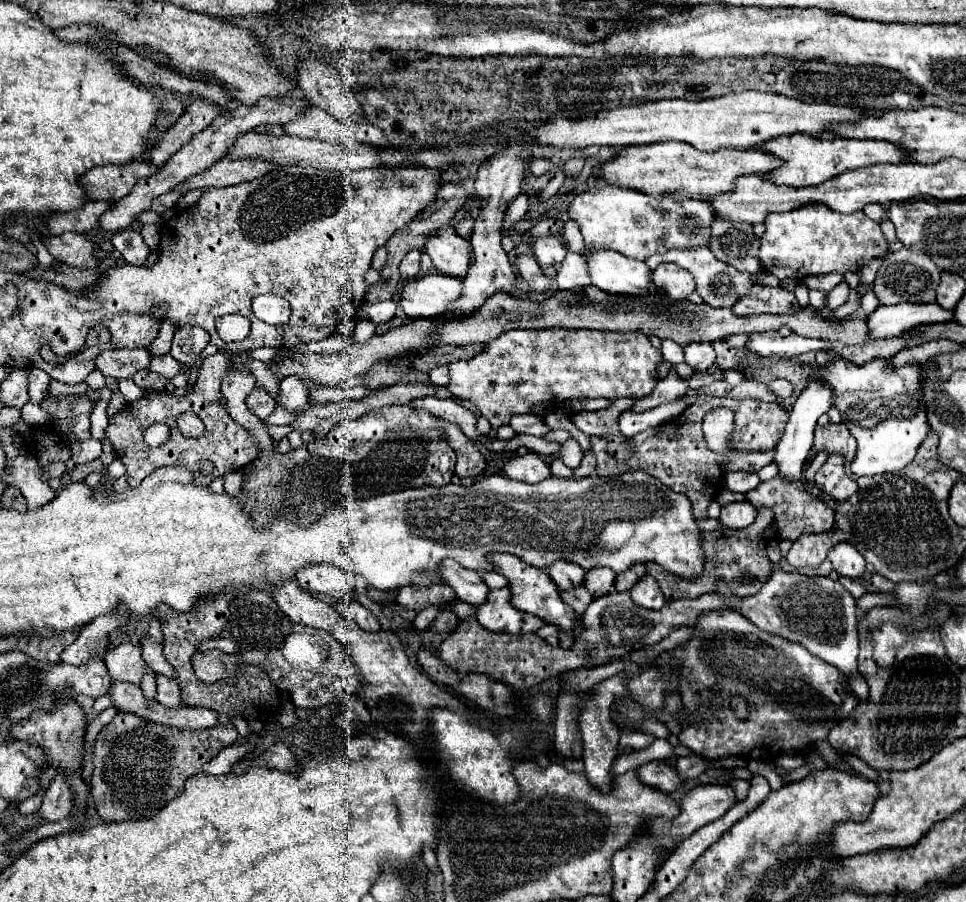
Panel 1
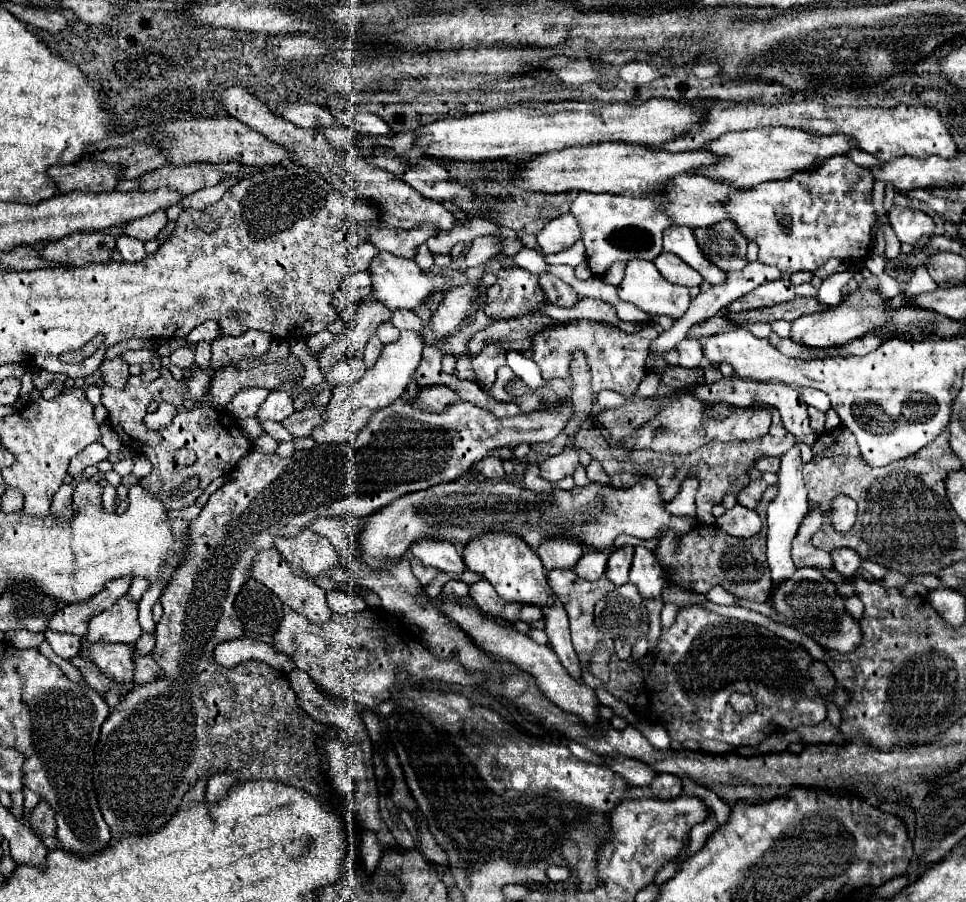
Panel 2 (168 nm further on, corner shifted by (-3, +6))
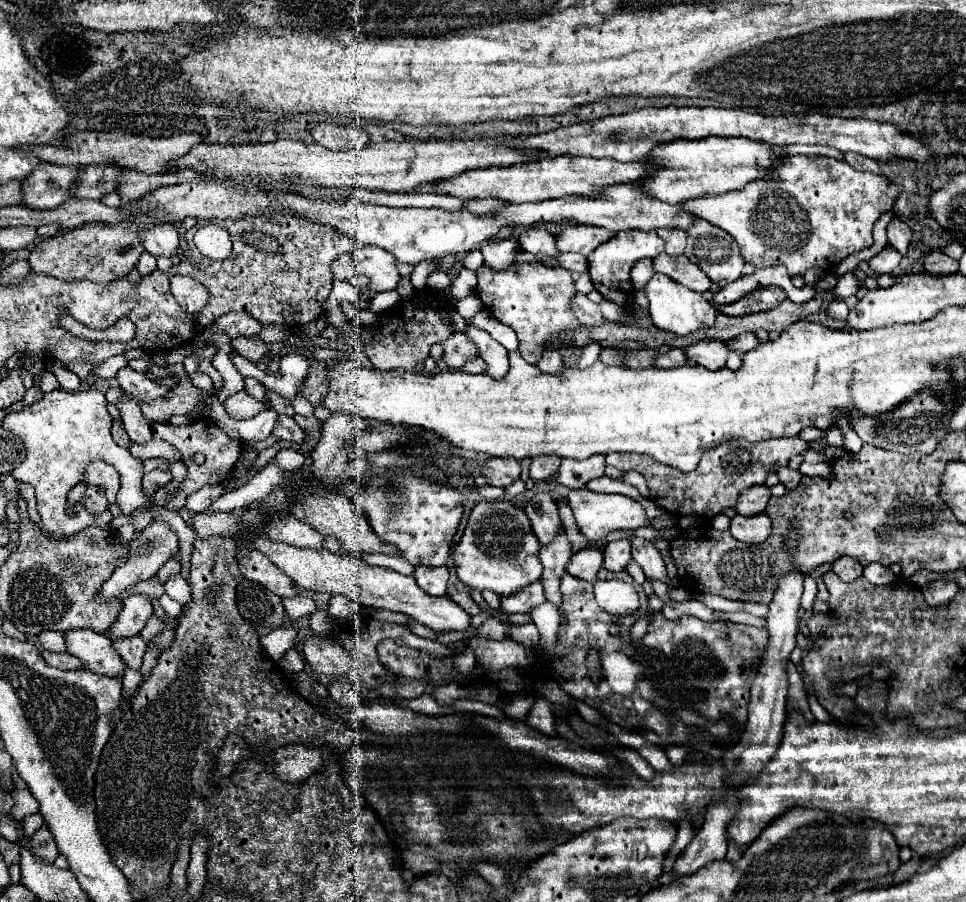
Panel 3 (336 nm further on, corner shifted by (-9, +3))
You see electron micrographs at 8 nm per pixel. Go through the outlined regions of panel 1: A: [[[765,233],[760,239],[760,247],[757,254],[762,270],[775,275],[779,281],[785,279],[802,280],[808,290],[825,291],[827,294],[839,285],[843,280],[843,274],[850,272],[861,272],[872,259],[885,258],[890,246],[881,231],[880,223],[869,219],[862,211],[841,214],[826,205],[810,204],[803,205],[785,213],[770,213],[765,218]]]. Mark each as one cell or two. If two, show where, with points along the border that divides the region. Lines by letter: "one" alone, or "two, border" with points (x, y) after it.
A: two, border (842, 275), (838, 271), (831, 271), (825, 274), (808, 275), (802, 280)

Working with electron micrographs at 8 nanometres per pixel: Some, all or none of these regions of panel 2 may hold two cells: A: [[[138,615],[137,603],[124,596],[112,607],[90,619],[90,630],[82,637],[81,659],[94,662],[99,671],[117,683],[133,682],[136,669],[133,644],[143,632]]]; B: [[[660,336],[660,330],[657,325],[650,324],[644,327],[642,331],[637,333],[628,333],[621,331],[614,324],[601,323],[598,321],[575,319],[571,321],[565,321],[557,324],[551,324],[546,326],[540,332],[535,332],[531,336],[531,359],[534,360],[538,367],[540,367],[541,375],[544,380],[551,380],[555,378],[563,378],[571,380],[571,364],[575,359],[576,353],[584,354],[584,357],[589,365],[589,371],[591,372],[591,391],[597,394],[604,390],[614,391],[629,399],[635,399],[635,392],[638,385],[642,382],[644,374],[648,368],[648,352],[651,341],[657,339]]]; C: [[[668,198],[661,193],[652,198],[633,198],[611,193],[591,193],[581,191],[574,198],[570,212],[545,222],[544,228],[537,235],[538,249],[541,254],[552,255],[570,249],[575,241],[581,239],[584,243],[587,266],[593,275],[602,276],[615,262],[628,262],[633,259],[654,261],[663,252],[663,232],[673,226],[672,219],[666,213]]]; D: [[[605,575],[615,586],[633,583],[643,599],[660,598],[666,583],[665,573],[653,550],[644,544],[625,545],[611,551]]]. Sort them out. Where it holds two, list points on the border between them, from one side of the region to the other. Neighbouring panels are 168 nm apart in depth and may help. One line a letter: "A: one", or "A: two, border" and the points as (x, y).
A: two, border (132, 644), (125, 642), (95, 642), (88, 648), (91, 661)
B: one
C: two, border (571, 211), (580, 228), (581, 238)
D: two, border (635, 546), (628, 571), (629, 581)

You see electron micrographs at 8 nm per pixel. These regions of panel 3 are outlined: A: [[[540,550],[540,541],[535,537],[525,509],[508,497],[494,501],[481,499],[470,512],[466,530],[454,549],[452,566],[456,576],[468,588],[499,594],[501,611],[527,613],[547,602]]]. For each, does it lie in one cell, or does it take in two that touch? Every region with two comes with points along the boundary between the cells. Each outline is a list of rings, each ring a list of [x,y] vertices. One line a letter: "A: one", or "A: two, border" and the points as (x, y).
A: two, border (541, 577), (514, 593), (501, 597)

